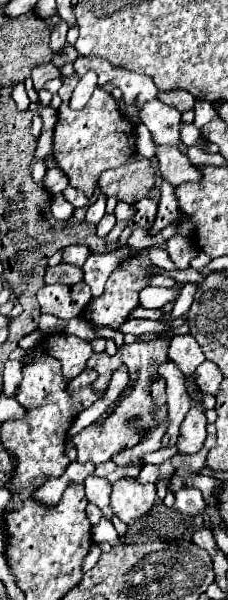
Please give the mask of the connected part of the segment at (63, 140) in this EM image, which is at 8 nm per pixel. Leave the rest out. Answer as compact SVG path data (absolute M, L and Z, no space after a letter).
M79 75L63 77L63 85L59 89L59 97L63 99L63 103L57 109L53 155L59 169L67 173L69 185L81 189L87 197L91 197L99 175L107 169L123 165L127 157L135 153L135 125L121 117L117 101L111 97L111 93L107 93L101 87L97 87L97 95L93 95L91 101L81 111L69 109L69 97L77 81Z

